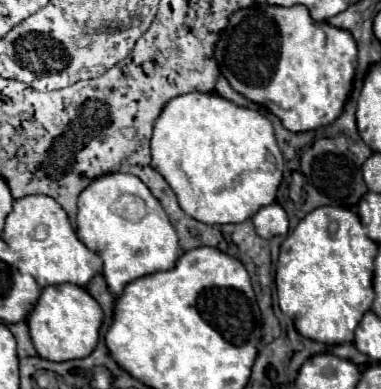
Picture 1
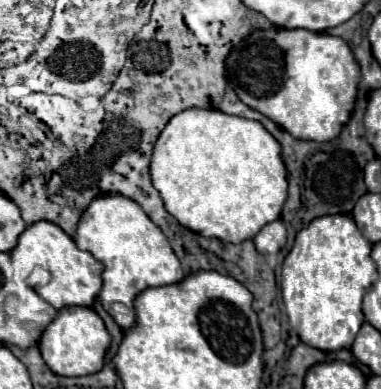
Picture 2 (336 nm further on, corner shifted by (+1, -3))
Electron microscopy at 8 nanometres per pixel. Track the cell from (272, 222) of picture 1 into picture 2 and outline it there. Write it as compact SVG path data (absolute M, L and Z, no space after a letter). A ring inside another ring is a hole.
M277 219L267 223L257 235L255 235L255 247L259 253L279 253L279 249L285 245L285 225Z

